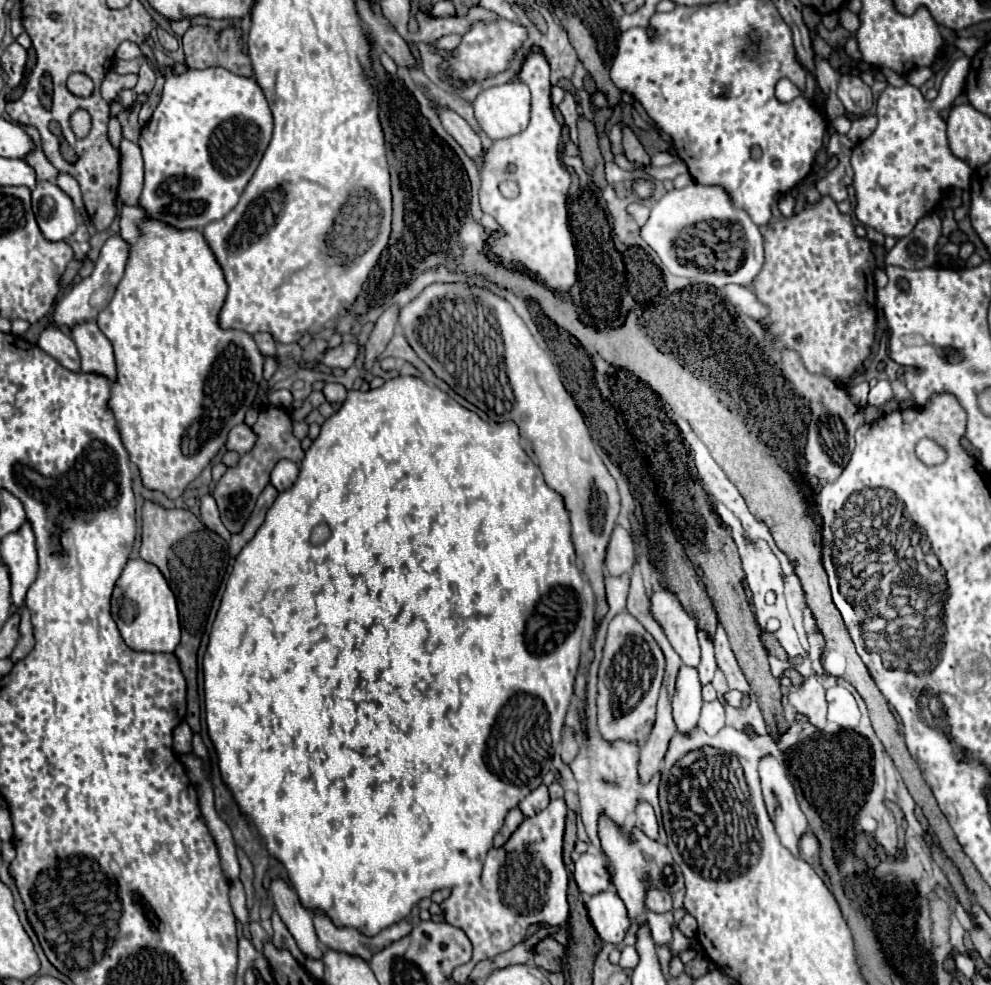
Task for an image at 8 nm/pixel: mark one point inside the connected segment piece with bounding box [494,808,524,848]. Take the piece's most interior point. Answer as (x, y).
(514, 819)

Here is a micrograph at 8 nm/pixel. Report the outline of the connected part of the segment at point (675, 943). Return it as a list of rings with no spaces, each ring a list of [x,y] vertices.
[[[674,928],[674,940],[672,940],[672,946],[670,946],[670,954],[672,956],[680,956],[684,950],[688,950],[692,944],[690,938],[686,938],[678,928]]]

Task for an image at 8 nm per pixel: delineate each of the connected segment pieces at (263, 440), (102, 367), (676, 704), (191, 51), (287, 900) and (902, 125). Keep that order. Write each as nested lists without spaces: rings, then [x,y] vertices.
[[[276,408],[270,412],[262,412],[258,422],[254,424],[254,432],[258,434],[258,442],[254,446],[254,458],[252,458],[252,452],[244,454],[242,460],[238,462],[238,466],[226,470],[226,474],[220,478],[220,482],[216,484],[216,490],[214,490],[214,498],[220,508],[220,518],[232,534],[242,532],[242,526],[246,524],[246,520],[250,518],[250,514],[254,510],[258,494],[264,490],[264,486],[270,480],[270,472],[272,472],[274,464],[282,458],[288,458],[292,462],[302,462],[302,458],[304,458],[304,450],[300,448],[300,440],[292,434],[292,420],[286,410]]]
[[[94,320],[74,324],[70,328],[70,336],[78,348],[82,360],[82,372],[98,372],[106,376],[110,382],[116,380],[116,366],[110,340],[102,334]]]
[[[682,666],[676,680],[676,692],[672,698],[674,722],[678,732],[690,732],[700,718],[702,698],[700,698],[700,678],[698,670]]]
[[[190,26],[182,36],[184,60],[188,68],[222,66],[238,76],[252,78],[252,64],[244,52],[242,32],[234,26],[214,30],[210,26]]]
[[[274,878],[272,886],[270,886],[270,894],[274,898],[276,912],[280,914],[282,922],[286,924],[290,934],[294,936],[302,954],[308,956],[308,958],[322,960],[324,952],[318,946],[318,936],[316,936],[316,930],[314,930],[312,914],[300,904],[296,892],[284,880]]]
[[[906,84],[902,88],[886,86],[876,102],[876,116],[878,116],[878,126],[876,130],[862,142],[856,144],[852,152],[852,168],[854,168],[854,190],[858,196],[858,206],[856,206],[856,216],[864,224],[872,226],[874,230],[892,236],[892,238],[902,238],[912,232],[916,222],[930,214],[936,204],[940,202],[942,194],[948,188],[970,188],[970,176],[972,170],[970,166],[956,158],[946,140],[946,122],[938,114],[938,110],[932,108],[932,102],[928,102],[922,92]]]

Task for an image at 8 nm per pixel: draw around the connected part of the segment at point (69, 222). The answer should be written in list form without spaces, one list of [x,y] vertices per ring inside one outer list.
[[[36,184],[32,190],[32,210],[40,232],[50,242],[68,240],[78,226],[78,214],[72,200],[56,184]]]

